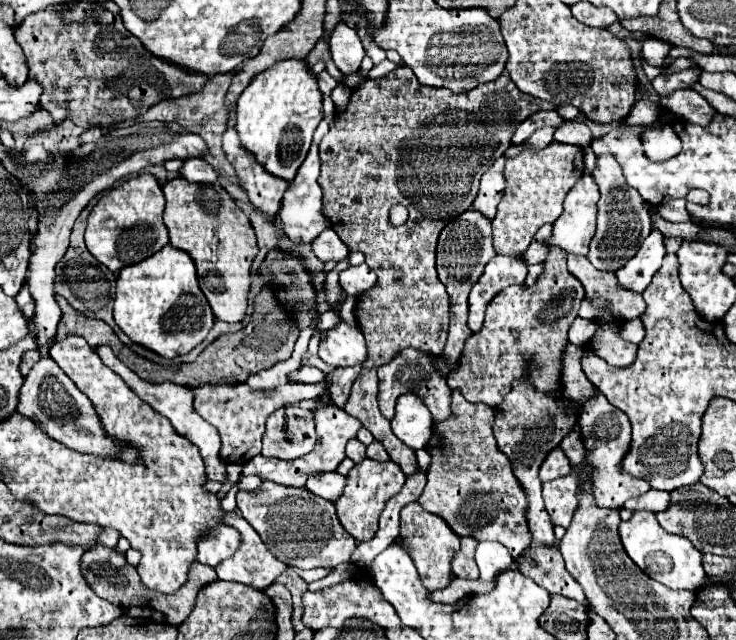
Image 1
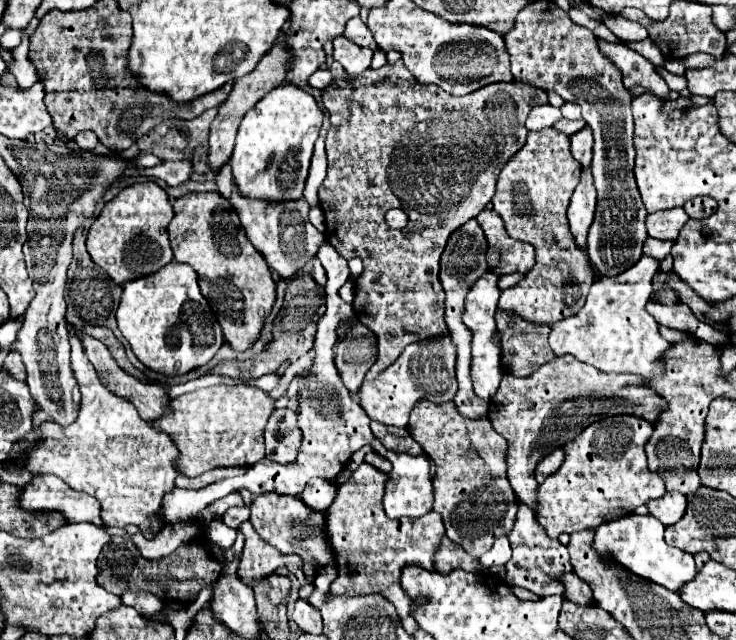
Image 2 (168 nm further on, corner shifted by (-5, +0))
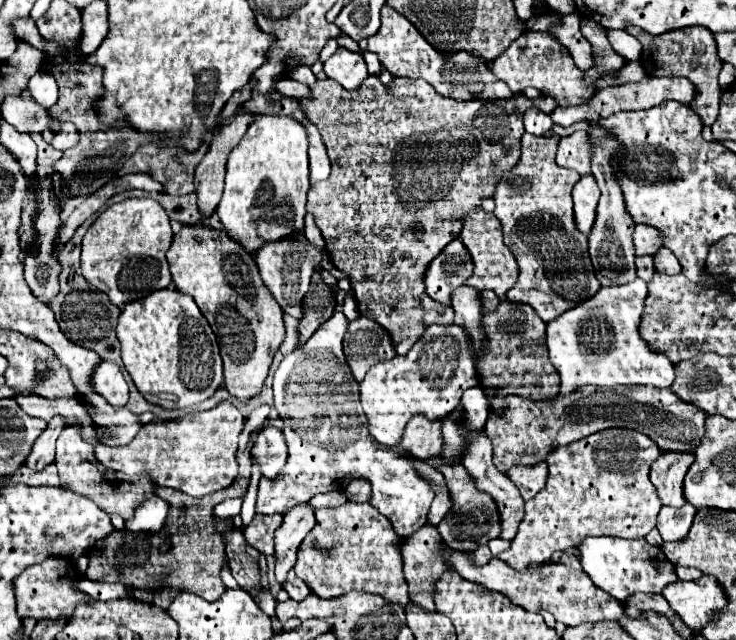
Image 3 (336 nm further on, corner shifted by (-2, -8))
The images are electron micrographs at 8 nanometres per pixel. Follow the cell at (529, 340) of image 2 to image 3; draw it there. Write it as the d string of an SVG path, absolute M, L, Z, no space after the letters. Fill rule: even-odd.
M501 301L495 311L483 317L481 325L485 325L485 335L489 337L489 351L479 357L477 375L487 399L519 395L531 401L549 401L557 395L559 375L547 357L545 323L537 317L533 307ZM487 387L493 393L487 393Z

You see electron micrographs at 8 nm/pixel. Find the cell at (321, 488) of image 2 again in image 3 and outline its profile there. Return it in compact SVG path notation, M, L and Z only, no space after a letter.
M297 505L283 515L283 523L273 535L277 583L285 583L287 573L293 569L297 547L301 545L303 537L313 529L313 525L315 525L315 515L309 505Z

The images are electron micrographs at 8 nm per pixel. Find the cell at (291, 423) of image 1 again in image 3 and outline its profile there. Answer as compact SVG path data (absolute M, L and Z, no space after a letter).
M265 427L257 437L257 443L251 447L249 457L251 461L259 463L263 477L277 477L287 461L287 445L283 433L275 427Z

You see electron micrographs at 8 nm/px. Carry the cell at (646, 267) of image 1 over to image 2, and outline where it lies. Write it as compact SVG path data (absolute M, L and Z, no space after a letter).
M654 257L642 259L616 277L600 277L592 283L584 307L564 321L552 325L550 349L556 355L570 353L582 363L590 363L604 373L634 373L642 377L658 377L662 367L656 363L662 351L670 347L658 335L658 323L646 313L644 305L652 295L652 279L660 263Z

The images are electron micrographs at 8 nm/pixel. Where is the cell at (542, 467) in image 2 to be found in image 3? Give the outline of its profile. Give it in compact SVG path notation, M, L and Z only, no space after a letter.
M545 461L541 465L533 465L533 467L511 467L509 473L505 473L521 491L521 497L525 501L533 499L547 481L547 465Z

